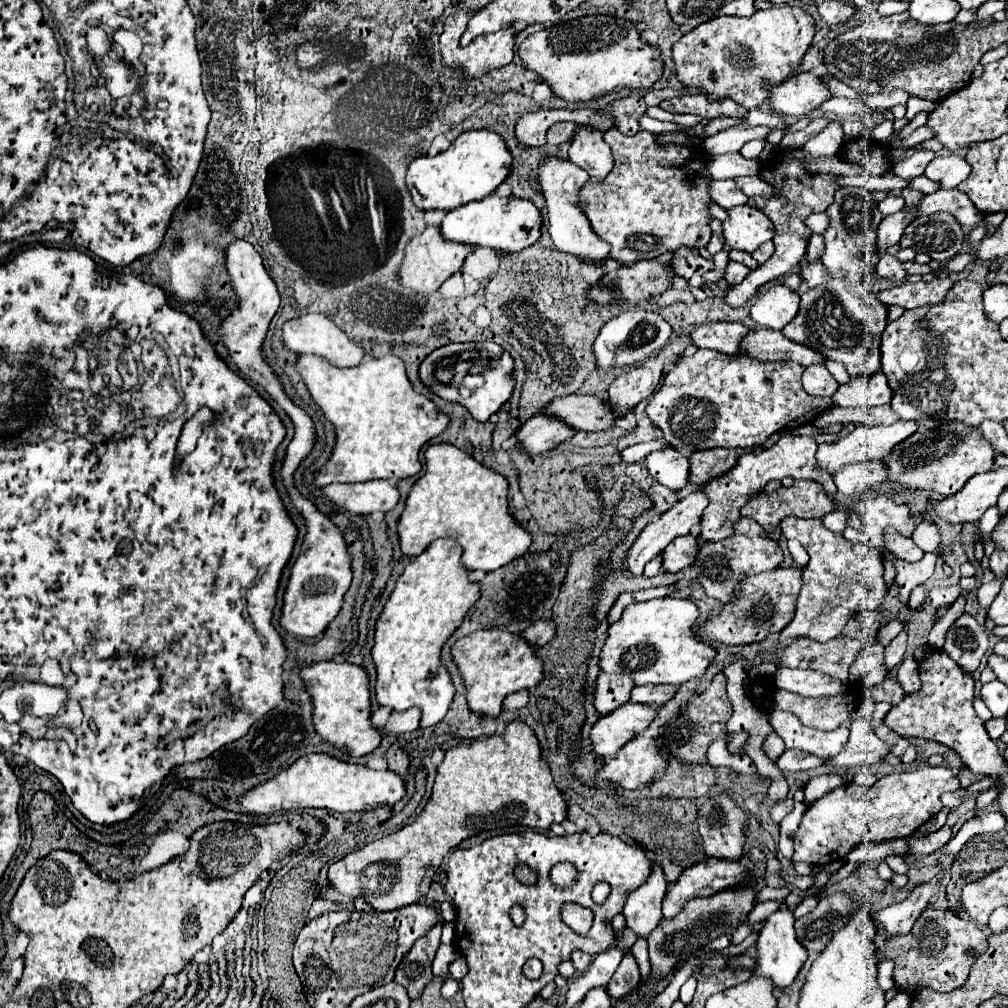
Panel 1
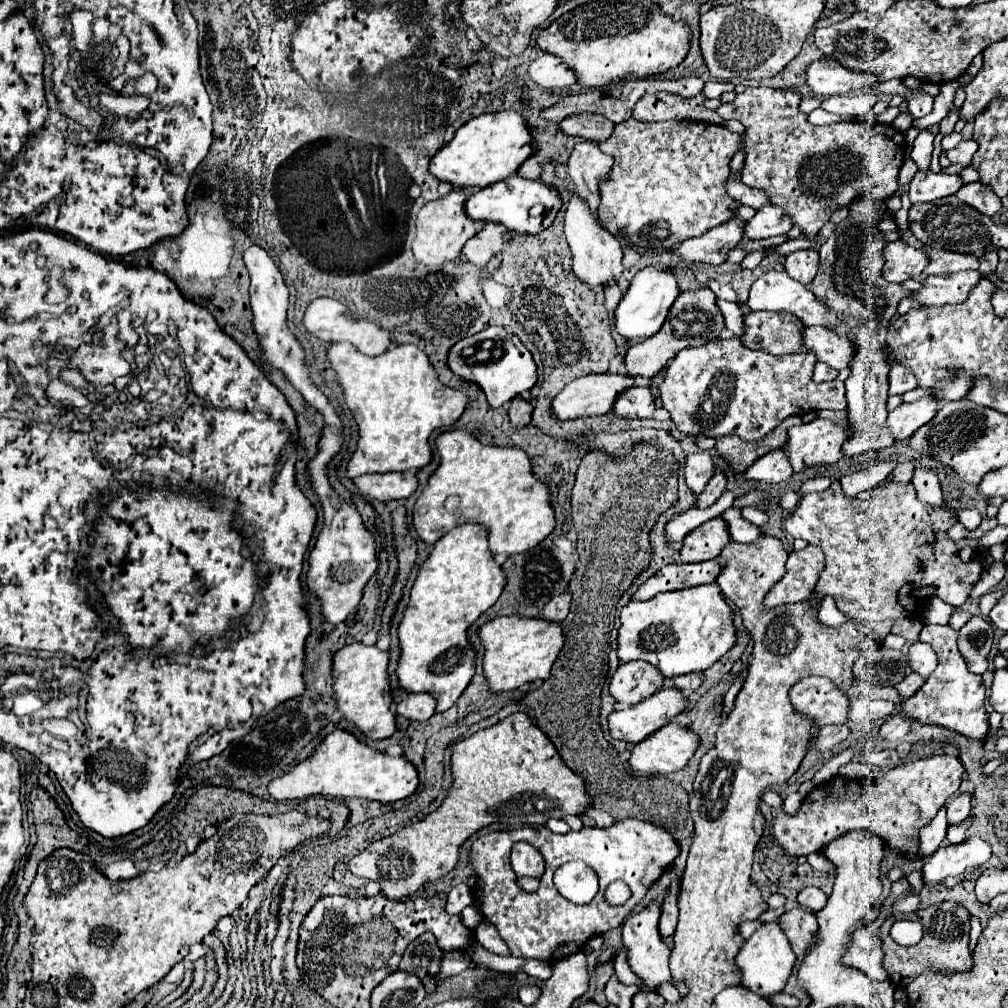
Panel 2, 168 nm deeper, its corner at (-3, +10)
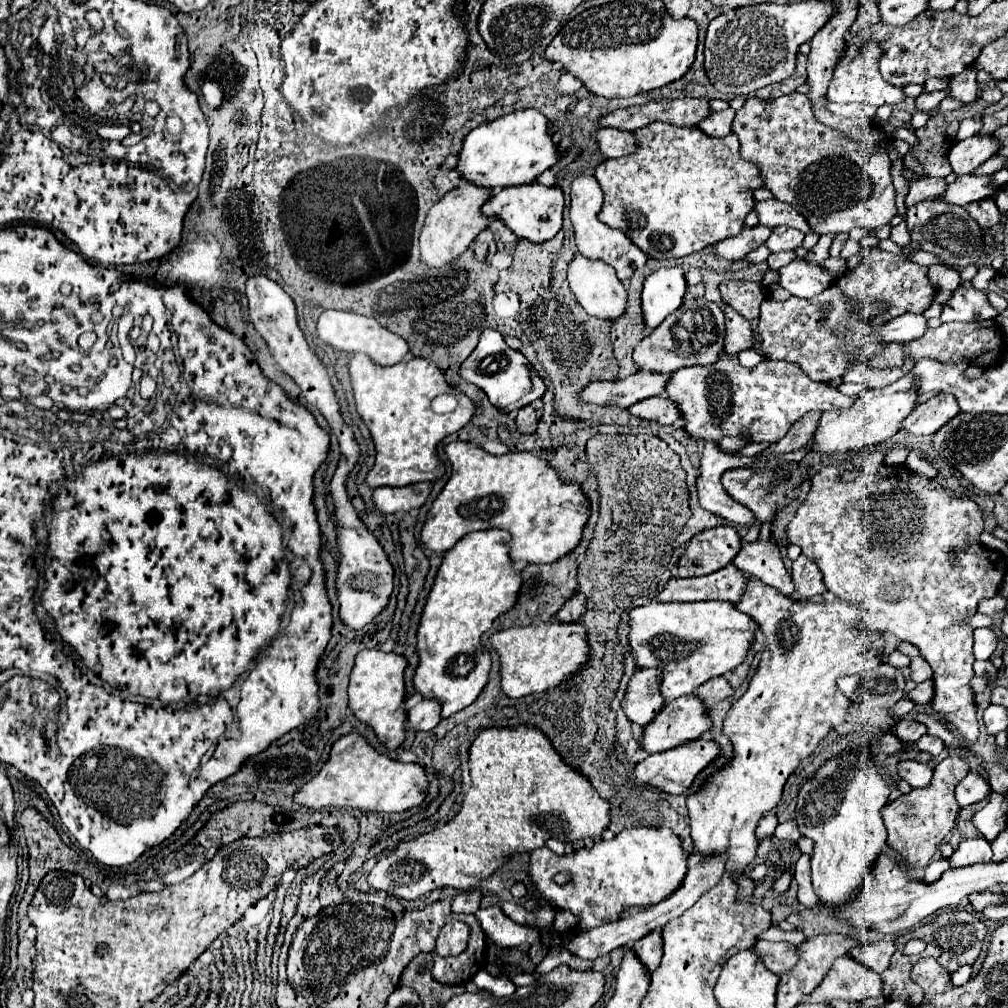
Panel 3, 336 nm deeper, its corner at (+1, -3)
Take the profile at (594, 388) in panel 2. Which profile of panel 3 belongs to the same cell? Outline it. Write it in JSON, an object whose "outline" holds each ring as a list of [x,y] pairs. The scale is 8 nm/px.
{"outline":[[[639,371],[623,381],[591,383],[587,389],[583,389],[581,397],[595,405],[617,405],[625,409],[647,397],[661,395],[665,391],[667,379],[671,379],[671,375],[655,375],[649,371]]]}

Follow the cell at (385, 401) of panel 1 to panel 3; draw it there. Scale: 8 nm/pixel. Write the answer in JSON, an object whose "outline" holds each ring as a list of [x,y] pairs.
{"outline":[[[355,353],[349,359],[349,375],[355,391],[357,411],[367,423],[375,441],[377,461],[367,475],[367,485],[403,487],[419,481],[437,481],[445,475],[445,465],[439,461],[437,443],[465,427],[475,403],[445,381],[443,371],[423,357],[411,357],[391,367],[375,365],[367,355]]]}

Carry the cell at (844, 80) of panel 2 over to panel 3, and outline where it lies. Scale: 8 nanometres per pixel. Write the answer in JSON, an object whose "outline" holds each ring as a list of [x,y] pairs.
{"outline":[[[863,43],[859,55],[853,61],[837,65],[835,71],[833,71],[833,79],[829,83],[829,89],[827,89],[827,101],[835,101],[835,103],[871,103],[871,105],[877,105],[877,107],[895,105],[895,103],[905,101],[907,95],[903,93],[903,89],[887,83],[879,75],[879,55],[881,55],[879,43]]]}

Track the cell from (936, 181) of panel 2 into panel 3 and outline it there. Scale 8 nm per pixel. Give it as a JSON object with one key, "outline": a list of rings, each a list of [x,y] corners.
{"outline":[[[967,173],[967,175],[959,175],[957,181],[953,185],[949,185],[945,195],[939,197],[939,199],[965,207],[967,203],[981,201],[981,199],[987,199],[987,197],[995,197],[997,191],[999,191],[999,187],[995,187],[991,175]]]}

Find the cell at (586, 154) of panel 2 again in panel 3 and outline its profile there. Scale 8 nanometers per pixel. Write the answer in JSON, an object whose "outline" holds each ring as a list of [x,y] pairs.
{"outline":[[[577,177],[571,185],[571,207],[569,207],[569,217],[571,217],[571,223],[573,223],[573,229],[575,229],[575,241],[577,241],[577,249],[583,257],[587,259],[599,259],[599,261],[605,261],[607,265],[611,265],[617,273],[617,277],[627,283],[633,275],[635,269],[643,267],[645,261],[649,259],[623,231],[619,229],[611,229],[609,225],[601,223],[597,219],[599,211],[601,211],[601,203],[603,203],[603,191],[597,183],[595,177]]]}

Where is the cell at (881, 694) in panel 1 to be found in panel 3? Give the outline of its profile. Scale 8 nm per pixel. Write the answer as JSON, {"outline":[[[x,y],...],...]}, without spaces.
{"outline":[[[933,679],[917,685],[917,687],[909,693],[909,699],[913,699],[917,705],[925,705],[925,703],[931,703],[931,695],[935,695]]]}

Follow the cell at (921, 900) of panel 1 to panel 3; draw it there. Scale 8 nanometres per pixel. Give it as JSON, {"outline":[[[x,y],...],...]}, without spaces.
{"outline":[[[981,837],[981,839],[965,839],[959,849],[951,855],[951,867],[961,867],[961,865],[973,865],[981,861],[991,861],[991,845]]]}

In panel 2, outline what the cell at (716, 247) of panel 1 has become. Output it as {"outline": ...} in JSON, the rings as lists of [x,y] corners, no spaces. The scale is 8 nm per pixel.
{"outline":[[[731,218],[723,222],[723,226],[715,226],[715,230],[707,230],[707,234],[701,234],[699,238],[689,238],[687,242],[679,244],[673,252],[687,266],[693,264],[719,266],[725,262],[727,252],[735,248],[741,238],[743,238],[743,222]]]}

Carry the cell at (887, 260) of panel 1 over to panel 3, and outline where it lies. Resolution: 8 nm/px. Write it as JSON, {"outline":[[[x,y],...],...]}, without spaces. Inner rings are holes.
{"outline":[[[871,247],[865,251],[865,261],[857,269],[849,269],[843,277],[837,277],[817,297],[789,297],[787,301],[765,299],[759,317],[759,345],[767,359],[797,363],[813,381],[829,383],[843,377],[843,371],[847,371],[847,359],[851,359],[855,351],[875,355],[875,351],[885,347],[877,333],[883,323],[907,311],[927,311],[933,297],[935,287],[927,277],[927,267],[913,263],[901,253],[895,255]],[[855,303],[863,305],[863,313],[855,309]],[[867,315],[871,317],[871,323],[867,321]]]}

